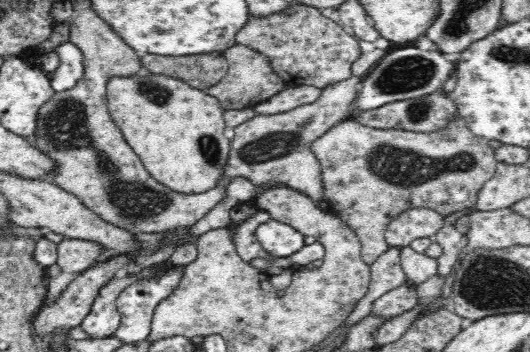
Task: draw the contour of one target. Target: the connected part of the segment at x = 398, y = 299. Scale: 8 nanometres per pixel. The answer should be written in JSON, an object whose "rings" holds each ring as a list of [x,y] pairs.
{"rings":[[[407,278],[401,286],[389,290],[375,300],[372,304],[371,315],[379,315],[381,319],[387,321],[389,318],[411,310],[417,305],[416,285],[411,279]]]}

